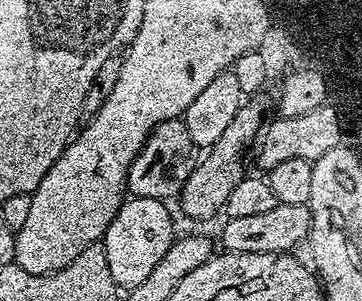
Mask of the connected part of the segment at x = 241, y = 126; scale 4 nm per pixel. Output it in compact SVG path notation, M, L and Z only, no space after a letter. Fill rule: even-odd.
M243 104L242 109L236 111L236 119L232 119L232 124L226 128L224 135L220 135L217 143L203 156L206 158L203 161L201 158L195 164L184 183L180 194L182 209L198 221L204 220L205 217L214 217L217 213L221 214L225 210L228 195L232 195L232 190L236 188L236 183L240 183L240 179L247 176L248 169L242 162L246 157L246 148L255 144L256 138L264 129L261 107L250 104Z

